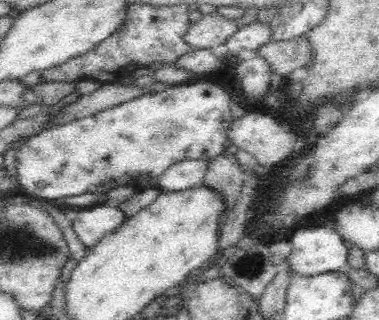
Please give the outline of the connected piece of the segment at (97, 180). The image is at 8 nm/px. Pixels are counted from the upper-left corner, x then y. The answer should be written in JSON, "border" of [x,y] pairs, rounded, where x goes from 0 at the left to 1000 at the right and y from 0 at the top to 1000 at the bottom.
{"border":[[[520,253],[504,266],[491,256],[478,266],[443,272],[430,288],[412,288],[398,297],[380,294],[346,316],[332,316],[332,322],[319,322],[314,331],[272,341],[272,347],[251,353],[245,366],[203,372],[203,378],[177,384],[177,391],[161,391],[161,397],[140,397],[140,403],[108,409],[103,422],[82,425],[82,434],[77,434],[77,441],[50,466],[50,478],[45,478],[47,559],[42,572],[50,584],[66,591],[77,609],[137,631],[148,631],[164,616],[214,609],[216,603],[282,603],[282,597],[298,591],[309,578],[361,578],[361,584],[372,584],[372,591],[414,588],[425,547],[433,544],[433,534],[446,531],[446,522],[454,522],[459,513],[485,500],[515,497],[557,503],[562,494],[570,494],[591,475],[591,466],[602,453],[599,409],[604,409],[607,388],[617,378],[607,353],[607,328],[609,297],[604,297],[583,266]]]}

